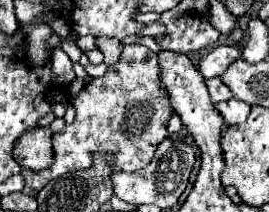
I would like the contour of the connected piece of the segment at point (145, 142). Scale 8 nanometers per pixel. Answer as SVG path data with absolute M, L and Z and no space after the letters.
M138 44L124 46L120 62L116 66L108 66L104 76L92 78L78 94L74 102L74 124L52 136L56 162L42 172L22 170L22 176L26 178L26 186L22 192L40 192L48 182L62 174L68 174L78 168L88 168L92 162L92 152L114 152L116 168L124 172L136 172L144 168L152 160L156 142L168 136L166 124L172 114L168 94L164 94L158 74L160 68L156 62L156 52Z

